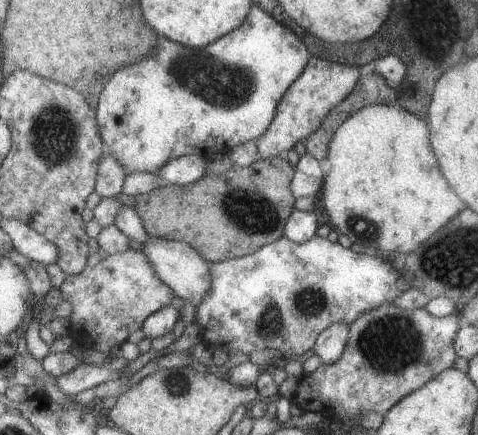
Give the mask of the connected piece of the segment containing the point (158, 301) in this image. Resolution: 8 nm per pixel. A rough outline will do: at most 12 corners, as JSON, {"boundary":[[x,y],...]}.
{"boundary":[[91,253],[60,290],[82,347],[128,341],[176,295],[146,253]]}

